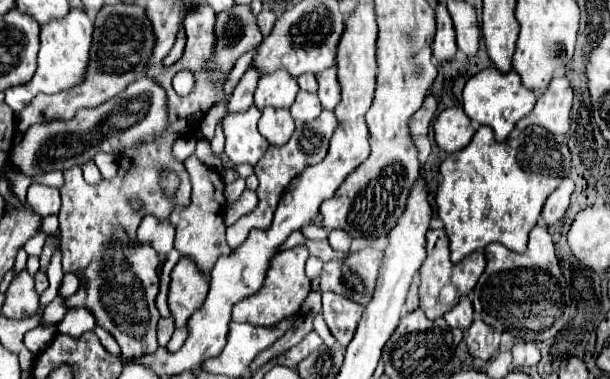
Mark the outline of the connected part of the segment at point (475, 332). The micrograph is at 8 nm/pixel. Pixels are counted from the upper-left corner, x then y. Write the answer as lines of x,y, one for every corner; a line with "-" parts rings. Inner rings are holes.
475,319
467,331
467,347
471,357
489,361
499,347
499,339
501,339
499,331
493,331
487,323

